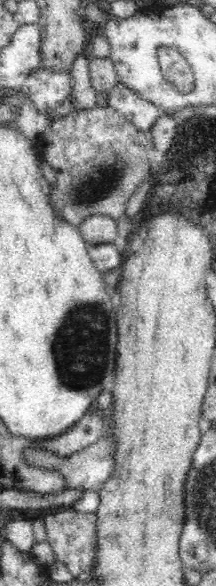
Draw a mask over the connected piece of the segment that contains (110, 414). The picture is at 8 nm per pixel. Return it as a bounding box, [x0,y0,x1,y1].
[23,390,117,491]

